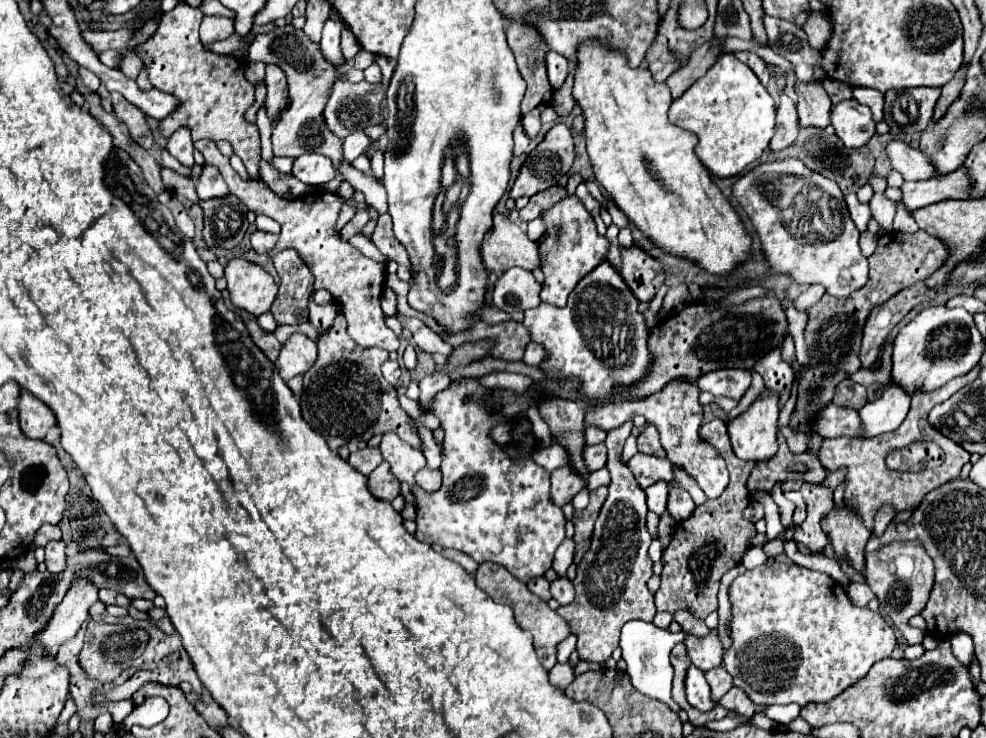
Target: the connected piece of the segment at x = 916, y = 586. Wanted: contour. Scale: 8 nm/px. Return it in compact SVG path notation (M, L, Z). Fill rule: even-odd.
M892 542L884 546L880 552L866 552L866 568L864 568L866 584L872 588L874 596L880 602L880 610L890 616L894 626L908 634L908 620L922 612L926 606L932 586L934 586L934 564L930 556L924 552L922 544L912 542Z

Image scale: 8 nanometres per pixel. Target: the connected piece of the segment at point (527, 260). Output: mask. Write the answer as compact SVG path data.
M494 212L492 228L480 244L480 256L484 260L484 268L496 274L502 274L512 266L526 270L540 266L538 246L526 236L524 224L514 224L498 212Z

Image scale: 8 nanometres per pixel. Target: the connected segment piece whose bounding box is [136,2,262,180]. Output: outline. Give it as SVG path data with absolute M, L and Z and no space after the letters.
M180 2L174 10L164 12L158 30L144 44L136 46L136 54L144 62L148 80L154 88L170 92L182 100L182 106L168 118L160 122L160 130L166 138L180 128L188 126L192 130L192 140L228 140L234 154L242 158L250 178L260 180L260 134L256 124L244 118L244 112L254 104L254 86L246 80L246 62L234 56L224 56L206 50L198 40L198 26L202 22L202 12Z

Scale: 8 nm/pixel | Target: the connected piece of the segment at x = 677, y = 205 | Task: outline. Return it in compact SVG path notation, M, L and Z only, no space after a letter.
M584 42L582 48L578 50L578 70L576 70L576 80L574 80L574 98L576 102L582 106L582 114L586 118L584 122L584 134L586 134L586 148L588 148L588 154L590 154L590 162L592 162L592 168L594 168L594 174L598 178L598 182L604 186L604 190L610 194L610 198L614 200L614 204L648 236L652 238L658 246L662 246L664 250L668 250L670 254L676 254L676 256L682 256L682 258L688 258L688 260L694 260L698 262L698 266L706 268L708 272L712 274L726 274L730 270L734 270L734 266L742 260L748 258L750 254L750 236L746 234L738 214L732 210L730 202L722 196L722 192L714 186L712 178L710 178L710 172L706 170L706 166L702 166L702 162L698 160L698 156L694 154L694 146L696 146L696 136L692 132L686 132L684 128L678 128L674 124L670 124L666 112L670 108L670 102L672 102L672 96L670 96L670 90L666 84L658 84L654 82L654 78L650 76L650 70L648 68L630 68L626 64L626 58L620 54L620 52L612 52L612 50L604 50L600 44L596 42Z

